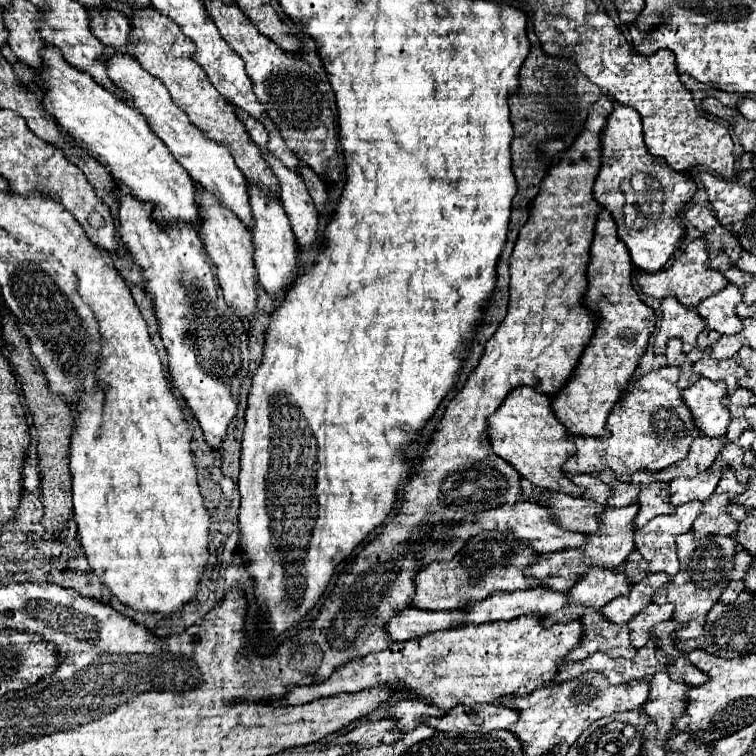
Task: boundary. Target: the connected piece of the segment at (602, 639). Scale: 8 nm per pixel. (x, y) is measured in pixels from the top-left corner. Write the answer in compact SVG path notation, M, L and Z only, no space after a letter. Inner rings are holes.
M584 610L584 634L580 640L580 646L576 650L570 650L566 660L578 662L584 660L592 652L605 652L611 658L624 657L630 659L636 654L636 648L630 646L628 626L626 624L612 624L602 618L596 610Z

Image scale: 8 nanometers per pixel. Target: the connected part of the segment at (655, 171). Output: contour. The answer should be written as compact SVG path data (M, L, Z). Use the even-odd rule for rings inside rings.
M614 102L600 142L602 166L594 182L594 198L612 214L618 226L618 238L628 246L634 266L656 272L666 266L684 240L686 226L680 212L692 200L696 184L690 176L672 170L666 162L646 150L640 114L630 106Z

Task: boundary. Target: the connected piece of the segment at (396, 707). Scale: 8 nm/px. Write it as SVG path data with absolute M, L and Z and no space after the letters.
M398 700L386 708L386 718L400 722L400 728L404 732L414 730L424 716L440 716L440 714L444 714L440 708L430 706L422 700Z

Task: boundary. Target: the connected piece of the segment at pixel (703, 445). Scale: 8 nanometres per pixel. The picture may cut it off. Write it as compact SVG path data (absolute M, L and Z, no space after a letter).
M698 436L690 450L688 450L688 456L672 466L668 466L666 470L660 470L654 474L654 480L656 482L670 482L678 476L684 476L684 478L692 478L704 470L708 470L714 462L714 458L718 456L720 448L726 444L728 440L722 436L722 438L706 438L706 436Z

